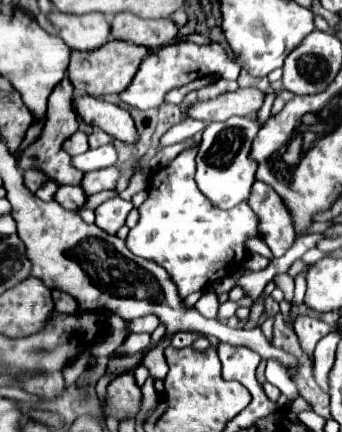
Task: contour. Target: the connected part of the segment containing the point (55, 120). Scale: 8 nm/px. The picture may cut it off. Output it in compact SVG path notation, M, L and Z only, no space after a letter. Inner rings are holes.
M61 79L61 83L57 83L57 87L53 87L49 99L47 99L47 115L45 115L45 125L43 125L43 131L41 135L23 151L23 159L21 159L21 169L29 169L27 165L27 157L35 155L39 159L39 167L45 175L49 177L55 177L61 185L81 185L83 181L83 171L77 171L77 167L73 167L71 163L71 155L63 149L63 141L69 139L69 133L73 135L77 129L79 129L79 117L77 117L77 111L73 107L73 91L75 87L69 83L69 79Z

